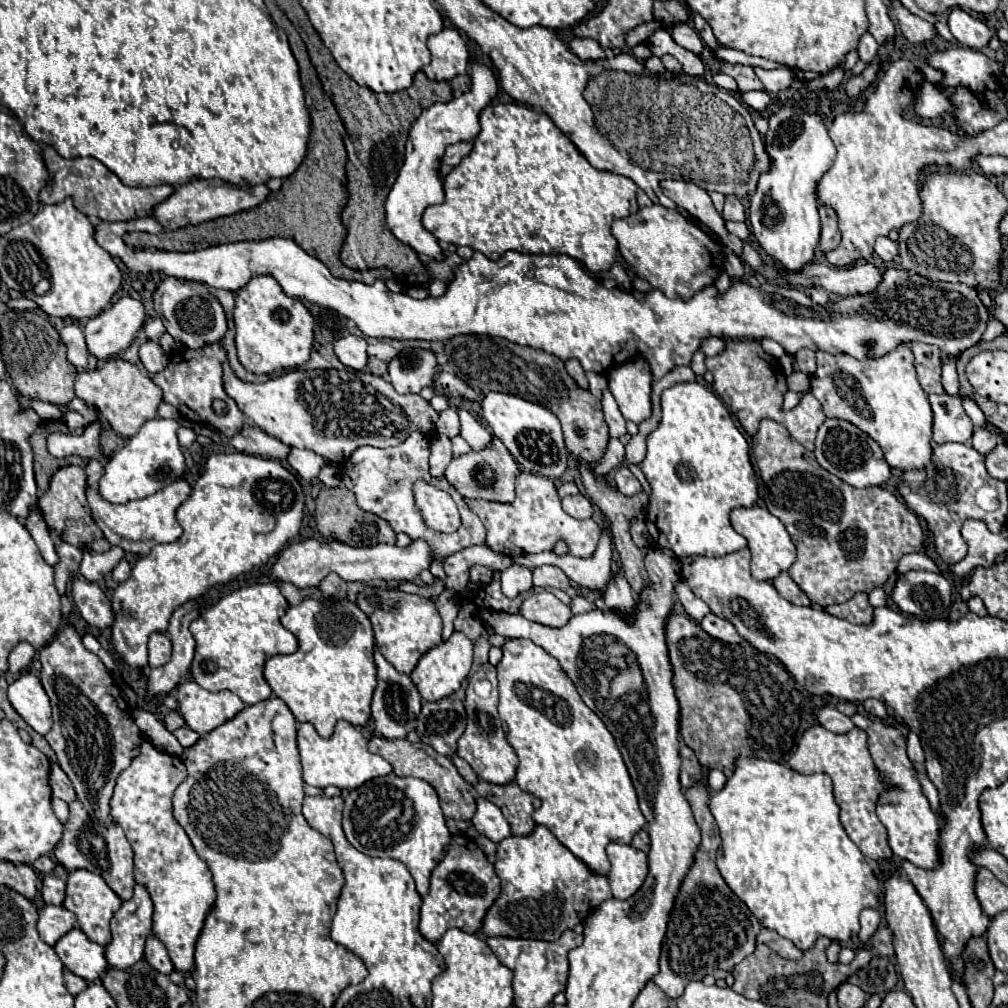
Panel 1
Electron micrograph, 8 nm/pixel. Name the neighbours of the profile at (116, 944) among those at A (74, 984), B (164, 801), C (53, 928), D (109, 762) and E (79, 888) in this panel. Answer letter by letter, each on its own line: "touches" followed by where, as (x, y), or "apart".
A: apart
B: touches (151, 902)
C: apart
D: touches (132, 893)
E: touches (109, 924)

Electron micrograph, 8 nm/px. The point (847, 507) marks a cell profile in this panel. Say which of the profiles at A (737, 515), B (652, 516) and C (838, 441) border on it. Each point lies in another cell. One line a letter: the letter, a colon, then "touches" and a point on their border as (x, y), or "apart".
A: touches (785, 530)
B: touches (753, 461)
C: touches (841, 478)

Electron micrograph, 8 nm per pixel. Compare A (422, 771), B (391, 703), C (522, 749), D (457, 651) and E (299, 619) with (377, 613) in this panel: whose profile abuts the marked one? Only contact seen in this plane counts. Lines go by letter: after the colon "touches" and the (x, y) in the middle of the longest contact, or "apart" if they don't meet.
A: apart
B: touches (390, 662)
C: apart
D: touches (424, 654)
E: touches (369, 620)

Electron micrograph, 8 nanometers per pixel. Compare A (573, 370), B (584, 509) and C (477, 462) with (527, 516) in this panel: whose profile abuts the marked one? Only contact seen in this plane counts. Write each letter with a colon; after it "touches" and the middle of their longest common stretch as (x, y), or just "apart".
A: apart
B: touches (569, 514)
C: touches (497, 501)

